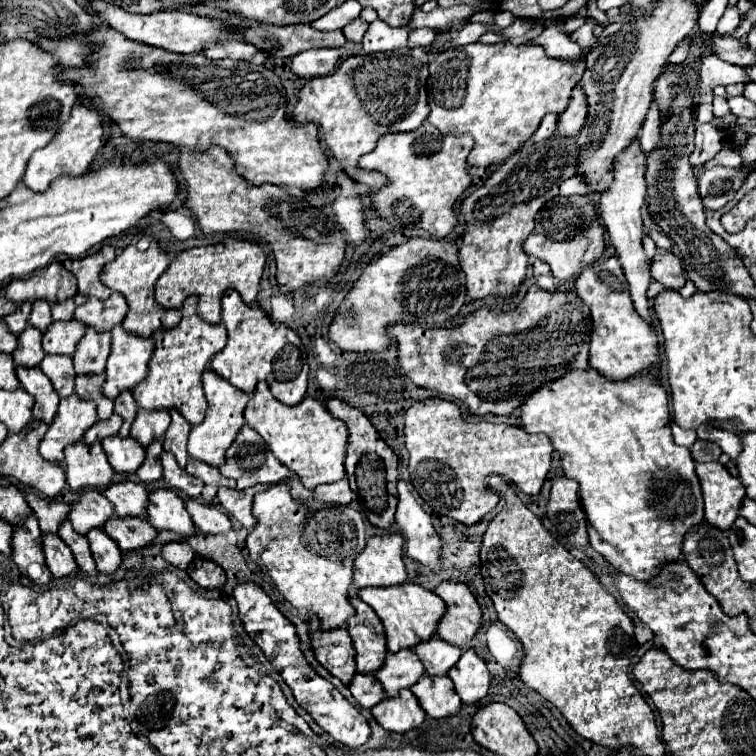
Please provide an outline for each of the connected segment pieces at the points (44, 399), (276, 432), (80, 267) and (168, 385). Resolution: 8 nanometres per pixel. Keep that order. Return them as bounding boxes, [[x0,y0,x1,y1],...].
[[14,367,60,423],[244,381,348,489],[66,245,116,299],[132,295,226,425]]

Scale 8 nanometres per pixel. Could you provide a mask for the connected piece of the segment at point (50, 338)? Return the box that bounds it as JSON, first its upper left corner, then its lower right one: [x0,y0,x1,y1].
[44,319,86,355]

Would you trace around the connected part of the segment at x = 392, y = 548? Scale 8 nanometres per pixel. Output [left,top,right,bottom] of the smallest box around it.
[354,533,406,587]

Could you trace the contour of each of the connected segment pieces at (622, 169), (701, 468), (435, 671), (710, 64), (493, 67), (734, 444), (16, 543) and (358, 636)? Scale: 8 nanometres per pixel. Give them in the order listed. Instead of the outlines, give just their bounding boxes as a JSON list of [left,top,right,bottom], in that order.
[[600,139,652,321],[696,461,746,531],[414,637,462,675],[696,55,748,125],[428,43,584,167],[698,425,742,461],[12,515,52,585],[346,595,388,675]]

